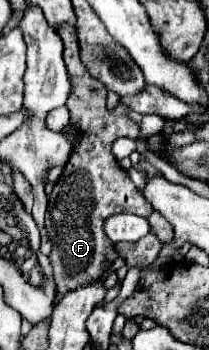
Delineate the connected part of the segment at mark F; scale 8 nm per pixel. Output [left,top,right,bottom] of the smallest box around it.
[46,24,153,300]

